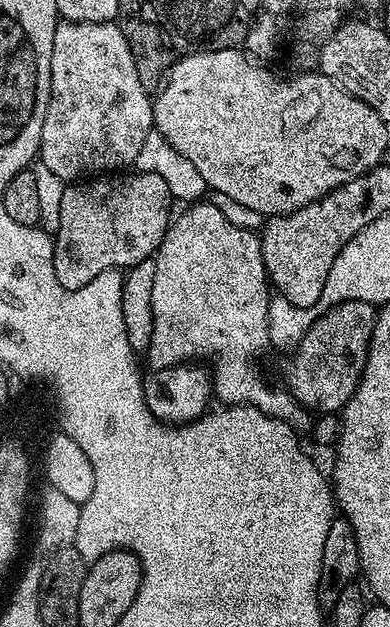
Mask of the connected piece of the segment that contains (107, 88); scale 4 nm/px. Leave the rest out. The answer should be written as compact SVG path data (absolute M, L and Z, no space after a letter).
M72 20L60 22L58 26L56 26L55 33L53 34L51 97L47 103L45 122L41 126L41 138L43 141L39 143L38 159L45 166L49 166L49 170L53 170L53 174L57 174L57 178L61 178L64 182L79 182L84 178L95 178L100 174L115 174L120 170L130 169L135 163L137 154L141 154L141 146L145 146L148 136L152 135L153 132L152 103L153 100L149 95L148 89L143 88L141 86L141 78L137 78L137 66L133 58L133 50L129 46L125 34L120 30L118 23L73 22Z

